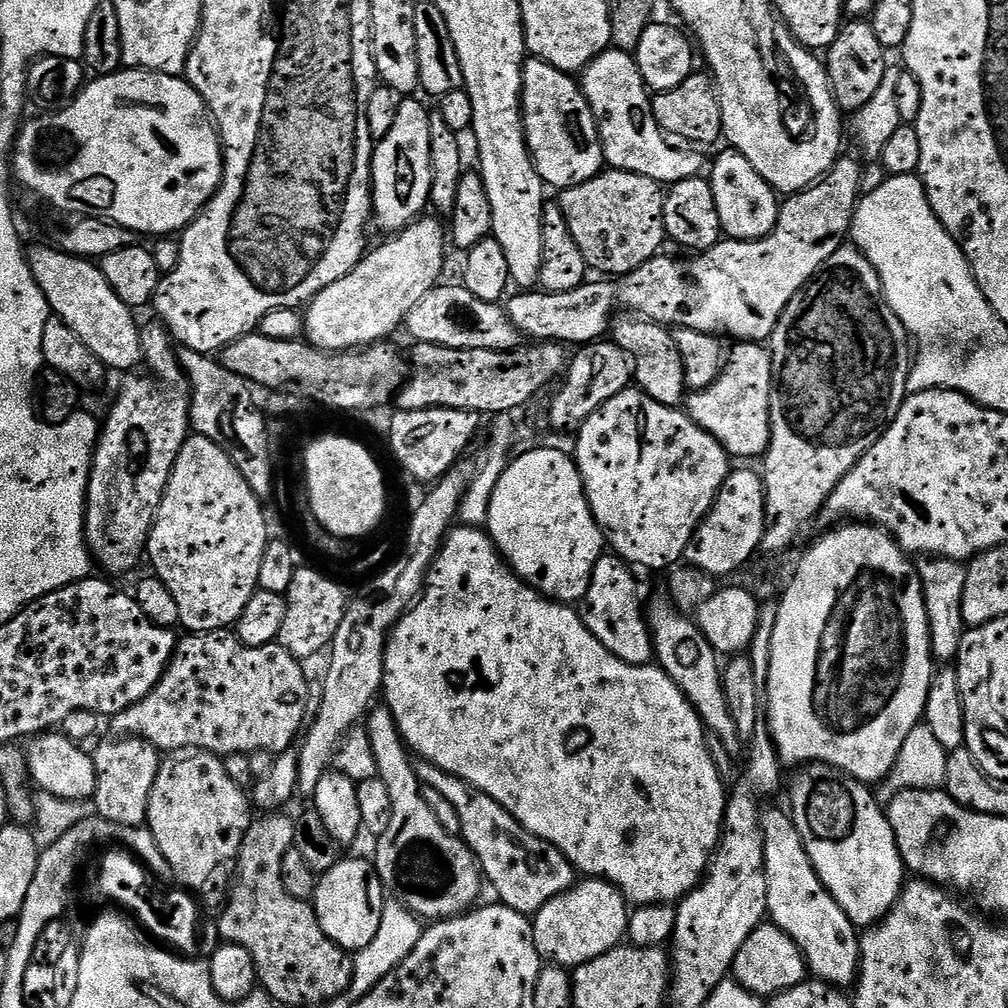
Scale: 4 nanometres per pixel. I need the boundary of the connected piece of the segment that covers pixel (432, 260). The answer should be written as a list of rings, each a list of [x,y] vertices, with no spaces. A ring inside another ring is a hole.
[[[417,219],[407,228],[395,233],[385,244],[380,244],[376,249],[369,251],[338,282],[326,286],[313,300],[308,301],[303,319],[303,335],[307,343],[322,352],[346,352],[357,348],[367,348],[368,345],[384,342],[389,339],[388,335],[396,327],[403,325],[408,319],[410,310],[422,302],[424,295],[431,288],[441,283],[440,271],[444,268],[444,244],[446,248],[446,228],[436,220]]]

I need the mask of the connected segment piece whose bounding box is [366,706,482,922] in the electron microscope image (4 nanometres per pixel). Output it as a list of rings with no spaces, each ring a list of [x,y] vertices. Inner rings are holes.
[[[376,706],[366,717],[366,727],[370,738],[370,747],[374,750],[374,762],[378,762],[376,775],[386,785],[390,794],[390,826],[386,826],[386,834],[375,841],[376,856],[374,863],[385,889],[395,899],[404,904],[415,916],[428,922],[448,920],[452,916],[462,916],[477,903],[482,885],[482,873],[475,856],[468,849],[460,836],[450,834],[438,818],[434,818],[434,810],[426,806],[424,788],[420,783],[410,749],[404,742],[391,710],[386,706]]]

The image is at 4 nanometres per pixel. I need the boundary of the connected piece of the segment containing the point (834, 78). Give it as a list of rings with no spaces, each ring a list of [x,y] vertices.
[[[856,18],[845,23],[836,35],[836,41],[826,49],[826,65],[829,82],[832,84],[833,98],[841,113],[855,114],[866,106],[882,84],[886,67],[886,49],[878,42],[871,23]]]

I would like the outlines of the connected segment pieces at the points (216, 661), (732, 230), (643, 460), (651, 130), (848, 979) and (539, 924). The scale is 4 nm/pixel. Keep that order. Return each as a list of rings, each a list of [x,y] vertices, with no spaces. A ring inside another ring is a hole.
[[[228,630],[188,634],[185,637],[185,640],[183,637],[177,643],[176,652],[158,686],[154,686],[154,690],[150,690],[142,702],[111,717],[110,724],[117,737],[139,736],[164,754],[203,750],[221,758],[239,752],[281,754],[292,743],[297,743],[306,724],[304,715],[310,712],[308,680],[300,669],[303,668],[301,661],[293,658],[279,642],[266,646],[246,646],[239,636]]]
[[[727,151],[717,154],[710,175],[714,206],[718,206],[723,235],[733,240],[761,240],[776,229],[776,219],[780,217],[778,193],[765,182],[762,174],[758,174],[758,170],[754,170],[754,166],[750,166],[750,162],[746,162],[741,152]]]
[[[635,386],[623,388],[601,408],[594,410],[575,436],[576,469],[580,472],[588,505],[604,534],[607,547],[637,569],[653,568],[660,572],[663,568],[679,565],[685,559],[693,532],[704,520],[710,506],[714,506],[714,498],[728,476],[728,451],[706,434],[706,430],[699,428],[688,417],[687,411],[662,406]]]
[[[619,50],[603,52],[601,56],[595,56],[589,62],[588,67],[583,69],[583,76],[582,91],[596,119],[596,128],[600,132],[600,144],[604,147],[604,159],[609,169],[617,168],[623,172],[642,174],[646,178],[654,178],[662,186],[671,186],[680,180],[701,175],[700,167],[703,166],[704,160],[696,153],[699,151],[683,152],[682,149],[668,144],[672,142],[654,118],[650,92],[644,86],[644,79],[638,70],[633,53]]]
[[[765,807],[760,813],[760,821],[762,822],[762,830],[764,831],[764,873],[766,874],[766,898],[768,899],[768,916],[771,923],[777,924],[783,932],[788,935],[798,947],[804,956],[804,961],[808,964],[809,973],[817,980],[823,980],[825,984],[831,984],[834,988],[848,990],[855,985],[860,974],[860,936],[855,924],[850,922],[850,918],[842,910],[842,906],[838,906],[838,902],[826,890],[826,886],[818,878],[818,874],[814,870],[814,866],[810,862],[810,858],[806,854],[806,846],[802,842],[802,834],[798,834],[796,823],[792,821],[791,815],[787,811],[784,812],[780,808]]]
[[[584,878],[569,892],[550,898],[546,906],[534,914],[534,946],[541,961],[575,970],[579,964],[606,954],[625,939],[629,915],[628,901],[609,880]]]

